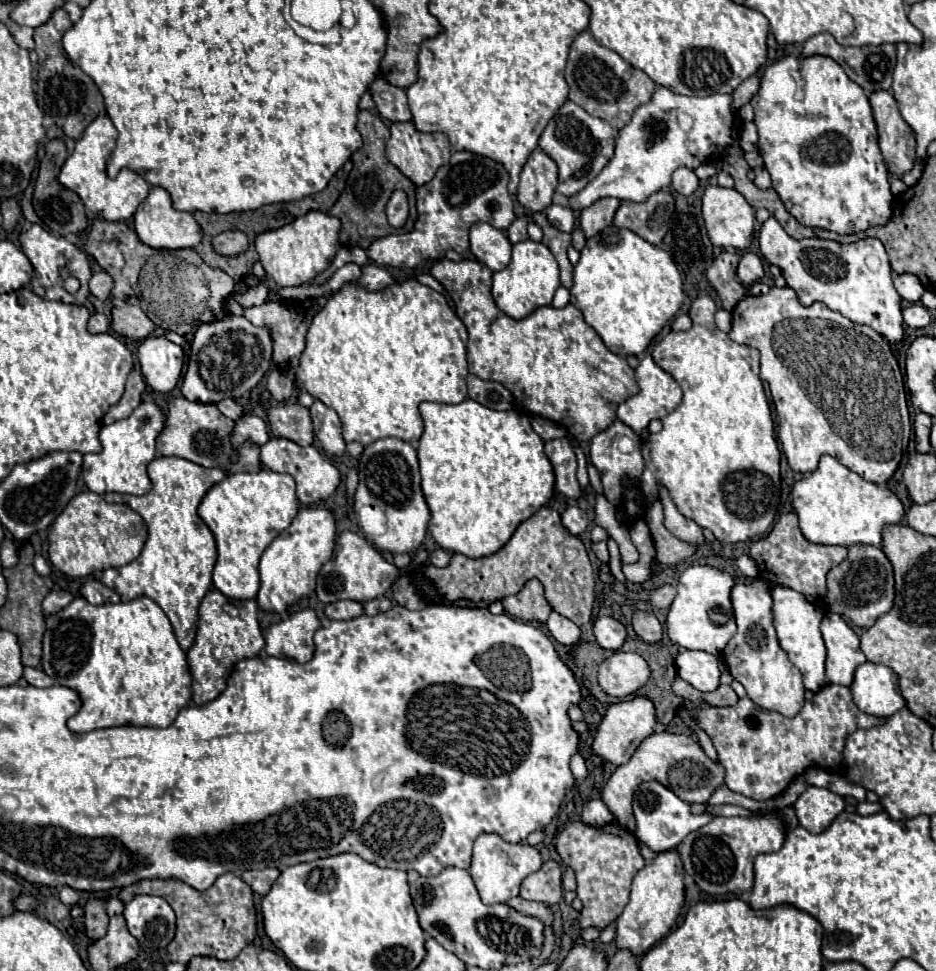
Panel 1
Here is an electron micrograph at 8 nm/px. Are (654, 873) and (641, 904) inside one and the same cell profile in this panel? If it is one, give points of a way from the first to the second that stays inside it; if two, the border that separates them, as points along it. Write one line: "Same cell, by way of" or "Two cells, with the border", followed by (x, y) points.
Same cell, by way of (642, 888)

